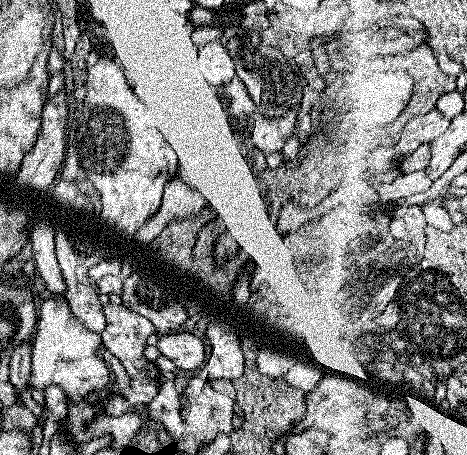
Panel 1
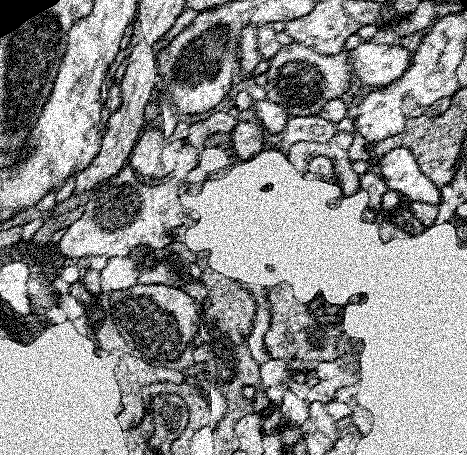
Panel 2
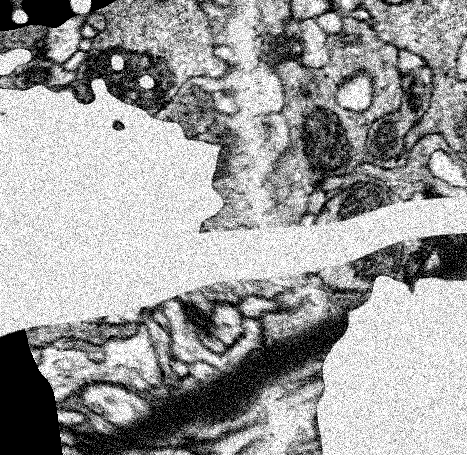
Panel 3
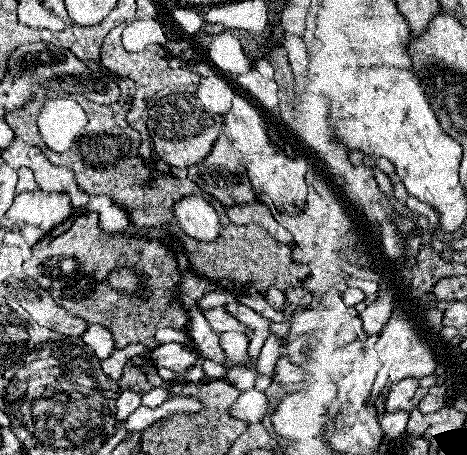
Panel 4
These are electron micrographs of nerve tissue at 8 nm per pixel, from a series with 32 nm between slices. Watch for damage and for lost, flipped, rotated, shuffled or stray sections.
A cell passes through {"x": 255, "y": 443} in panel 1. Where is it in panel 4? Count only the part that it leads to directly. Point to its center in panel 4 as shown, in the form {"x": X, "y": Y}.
{"x": 190, "y": 445}

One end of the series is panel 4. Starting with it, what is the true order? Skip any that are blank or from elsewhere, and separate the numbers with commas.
4, 1, 2, 3

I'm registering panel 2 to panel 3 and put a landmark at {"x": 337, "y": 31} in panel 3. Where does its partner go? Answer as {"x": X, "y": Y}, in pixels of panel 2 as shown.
{"x": 234, "y": 454}

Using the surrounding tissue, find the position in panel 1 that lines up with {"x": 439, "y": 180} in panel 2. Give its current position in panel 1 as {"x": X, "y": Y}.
{"x": 295, "y": 396}

